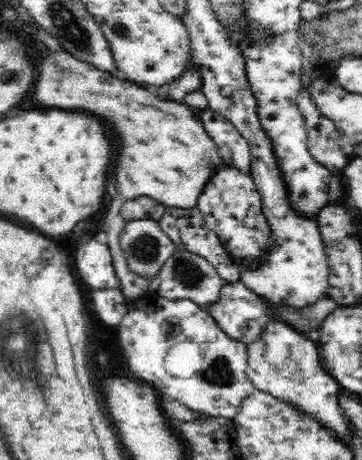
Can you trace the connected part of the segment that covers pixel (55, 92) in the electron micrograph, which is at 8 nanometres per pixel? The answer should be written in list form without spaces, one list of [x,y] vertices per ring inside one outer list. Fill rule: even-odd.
[[[44,50],[42,62],[38,62],[38,86],[30,96],[42,106],[56,106],[64,110],[86,110],[92,114],[104,114],[102,118],[118,134],[118,166],[114,166],[114,180],[118,196],[108,202],[108,210],[102,224],[102,234],[108,235],[105,242],[112,255],[112,267],[119,279],[118,287],[124,297],[136,300],[151,291],[150,282],[138,277],[126,261],[119,245],[120,236],[125,230],[126,221],[120,214],[120,206],[126,200],[138,196],[150,197],[168,207],[197,208],[198,197],[216,176],[216,170],[225,168],[228,163],[221,157],[218,145],[212,141],[204,129],[194,108],[174,99],[162,99],[128,79],[121,80],[109,72],[74,60],[66,52]]]

